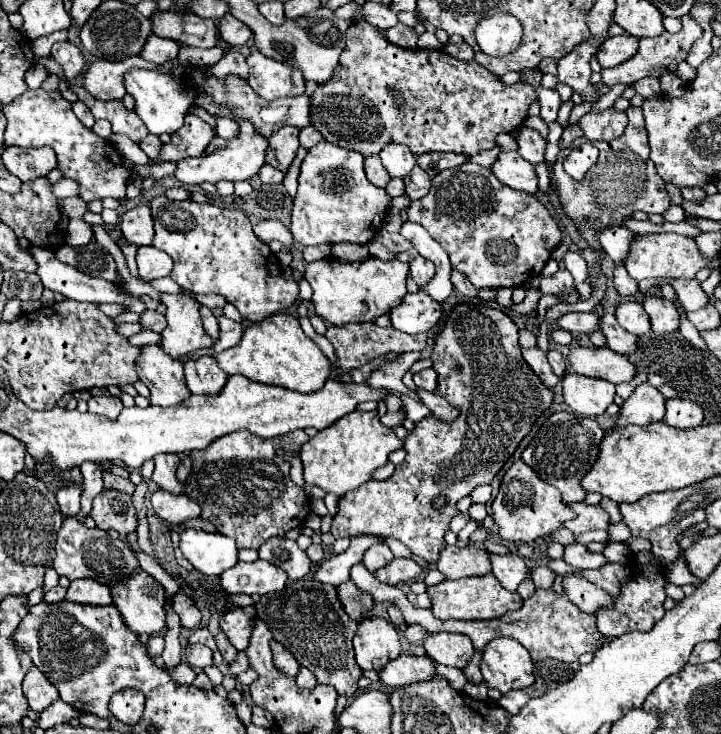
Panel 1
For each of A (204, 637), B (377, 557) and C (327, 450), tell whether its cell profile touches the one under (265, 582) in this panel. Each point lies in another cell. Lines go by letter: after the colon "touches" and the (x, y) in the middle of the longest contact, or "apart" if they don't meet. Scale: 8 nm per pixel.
A: apart
B: apart
C: apart

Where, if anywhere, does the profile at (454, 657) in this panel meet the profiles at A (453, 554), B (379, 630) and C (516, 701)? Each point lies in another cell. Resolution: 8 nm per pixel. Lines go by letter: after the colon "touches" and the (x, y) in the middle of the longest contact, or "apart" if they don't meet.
A: apart
B: apart
C: apart

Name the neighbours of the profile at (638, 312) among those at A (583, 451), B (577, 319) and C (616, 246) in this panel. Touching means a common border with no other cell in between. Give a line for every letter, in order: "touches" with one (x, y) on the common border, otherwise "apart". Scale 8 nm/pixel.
A: apart
B: apart
C: apart

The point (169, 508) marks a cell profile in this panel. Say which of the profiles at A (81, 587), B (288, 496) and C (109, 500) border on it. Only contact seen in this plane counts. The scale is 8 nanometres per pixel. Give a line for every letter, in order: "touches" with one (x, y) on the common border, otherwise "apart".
A: apart
B: touches (195, 502)
C: apart

